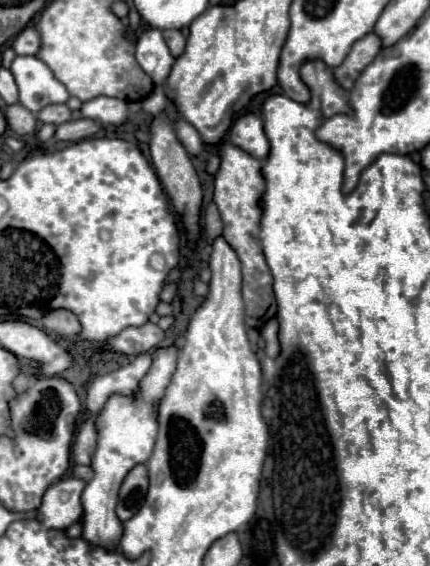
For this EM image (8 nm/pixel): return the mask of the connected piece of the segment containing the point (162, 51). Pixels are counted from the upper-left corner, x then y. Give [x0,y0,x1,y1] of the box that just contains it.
[135,29,175,85]

